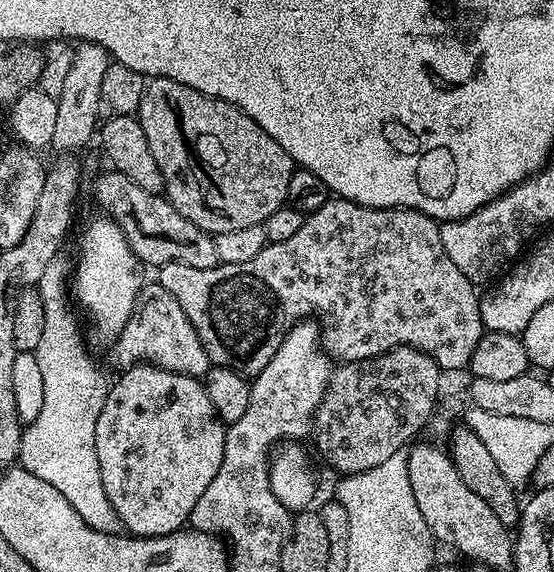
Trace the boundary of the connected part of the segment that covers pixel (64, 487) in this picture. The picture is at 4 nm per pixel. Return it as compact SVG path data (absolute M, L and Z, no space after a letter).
M58 259L49 262L37 285L45 306L45 331L34 354L45 381L45 406L41 406L41 414L37 414L35 421L23 429L18 463L29 474L37 474L41 482L49 482L53 490L61 490L86 524L99 532L115 534L121 525L105 494L105 486L101 486L101 466L97 466L95 449L97 417L107 397L109 380L99 373L94 358L83 345L79 324L71 313L69 276L59 269L60 266Z

